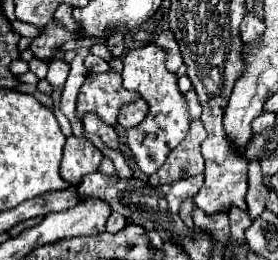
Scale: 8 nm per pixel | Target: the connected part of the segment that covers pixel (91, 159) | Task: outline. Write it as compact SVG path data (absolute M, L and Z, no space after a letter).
M70 136L64 144L64 156L60 164L60 176L68 184L80 182L86 174L92 174L98 170L102 160L102 152L86 138L76 138Z

